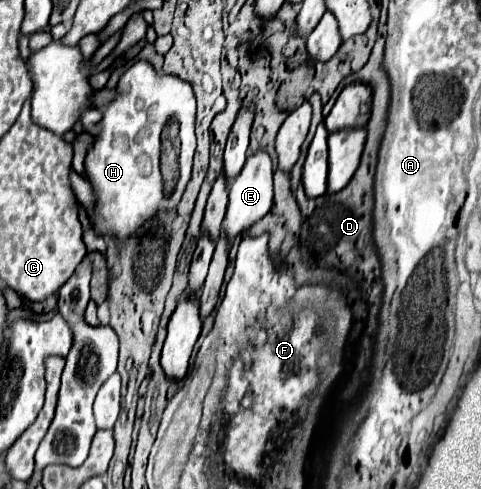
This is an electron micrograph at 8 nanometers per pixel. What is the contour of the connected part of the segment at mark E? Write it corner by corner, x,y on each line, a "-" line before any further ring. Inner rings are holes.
258,150
246,158
244,168
230,184
230,204
226,218
222,222
228,240
234,240
242,230
250,228
254,222
264,218
272,208
272,160
264,150

